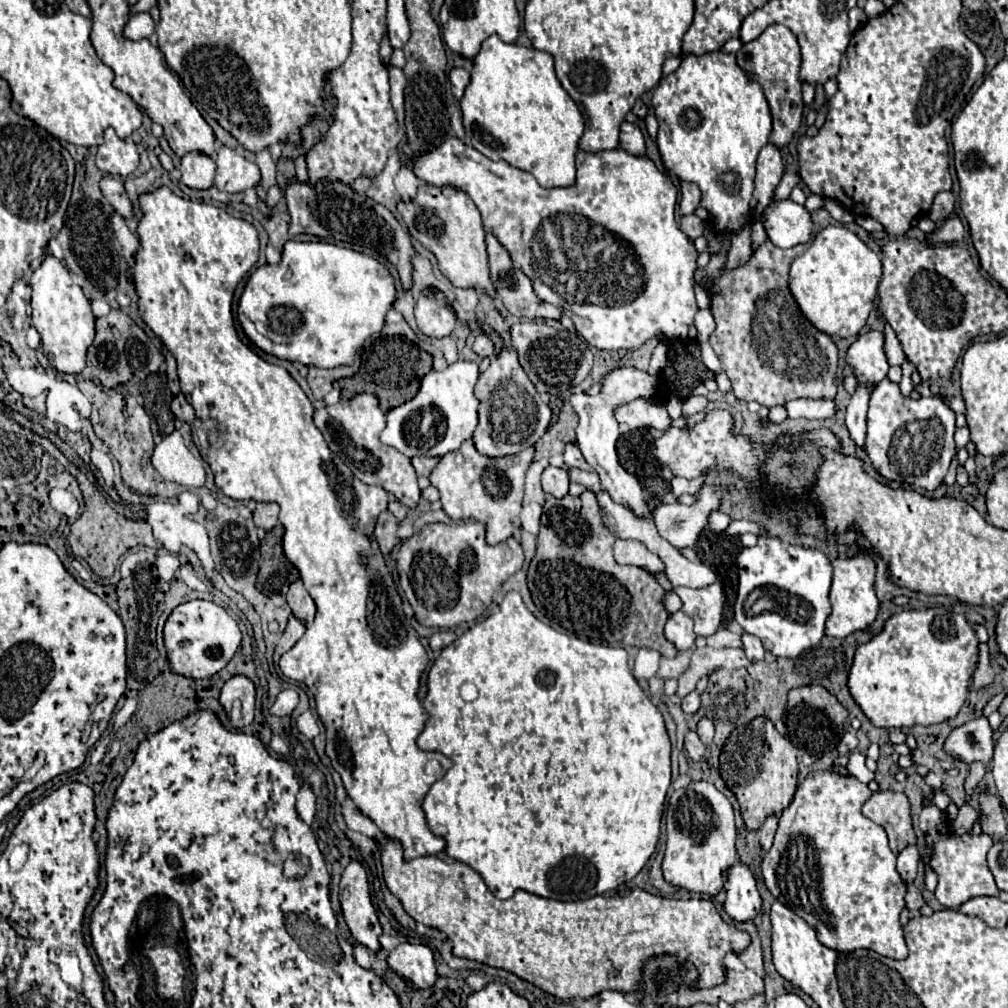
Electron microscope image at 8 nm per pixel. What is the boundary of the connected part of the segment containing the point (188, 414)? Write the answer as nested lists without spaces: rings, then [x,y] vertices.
[[[182,393],[174,397],[174,401],[172,401],[172,413],[174,413],[174,417],[180,419],[180,421],[186,421],[186,423],[192,423],[192,421],[194,421],[194,409],[192,409],[192,405],[184,399]]]

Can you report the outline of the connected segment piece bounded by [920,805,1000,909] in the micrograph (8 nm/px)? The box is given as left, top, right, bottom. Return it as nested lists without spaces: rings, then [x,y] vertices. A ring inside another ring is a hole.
[[[926,805],[922,809],[920,831],[926,835],[928,841],[934,841],[934,857],[930,861],[930,867],[940,877],[934,895],[942,905],[946,905],[948,909],[958,909],[964,901],[968,901],[972,897],[1000,893],[1000,889],[996,889],[994,877],[986,865],[986,853],[992,847],[992,839],[988,835],[968,835],[966,833],[962,837],[952,837],[950,831],[946,829],[944,813],[934,805]]]

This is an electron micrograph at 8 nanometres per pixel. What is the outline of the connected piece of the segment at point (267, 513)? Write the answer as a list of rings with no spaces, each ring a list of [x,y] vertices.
[[[258,503],[252,517],[254,525],[264,531],[270,531],[278,523],[278,511],[280,507],[276,503]]]

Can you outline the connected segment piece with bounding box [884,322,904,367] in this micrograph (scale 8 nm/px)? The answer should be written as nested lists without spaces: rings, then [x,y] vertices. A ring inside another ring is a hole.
[[[886,322],[884,333],[886,333],[886,358],[888,363],[894,365],[902,365],[904,363],[904,353],[900,349],[900,343],[896,341],[896,335],[892,333],[892,327]]]

